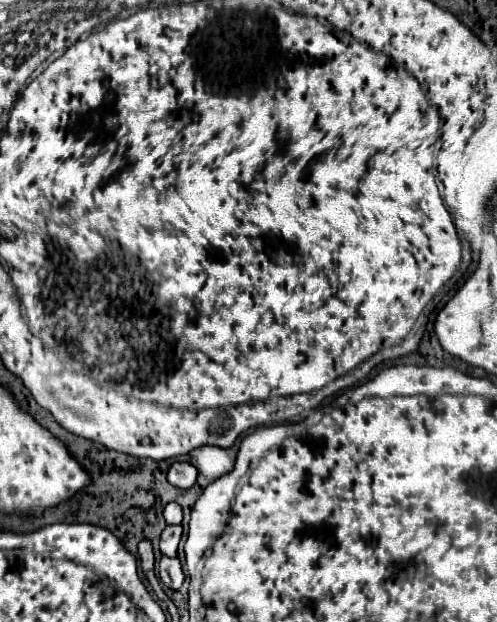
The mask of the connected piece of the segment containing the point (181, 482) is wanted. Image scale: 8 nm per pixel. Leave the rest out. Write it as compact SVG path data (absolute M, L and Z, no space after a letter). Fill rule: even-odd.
M176 461L168 471L168 481L180 489L192 487L196 483L196 479L198 479L198 469L188 461L182 461L182 463Z

